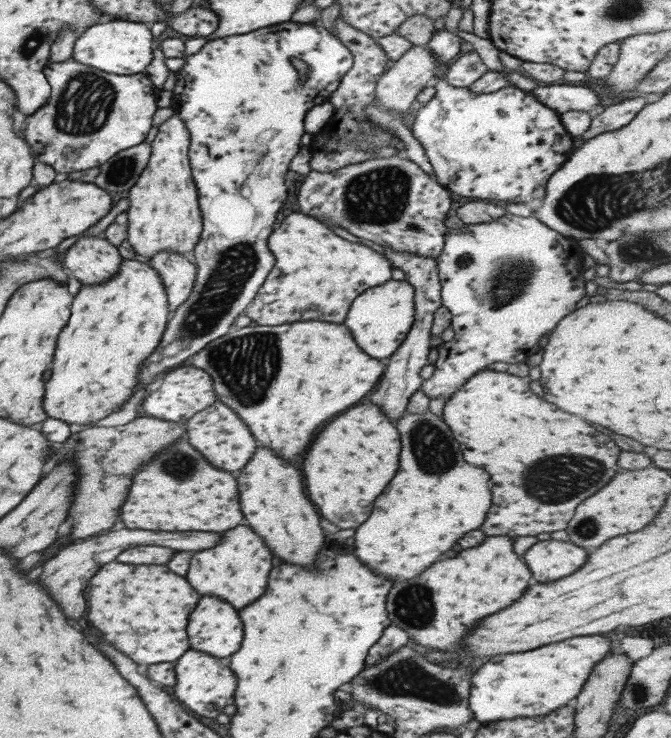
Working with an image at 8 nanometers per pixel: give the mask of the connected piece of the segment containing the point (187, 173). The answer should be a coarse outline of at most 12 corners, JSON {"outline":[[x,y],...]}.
{"outline":[[161,122],[128,190],[139,258],[191,259],[202,219],[189,132]]}

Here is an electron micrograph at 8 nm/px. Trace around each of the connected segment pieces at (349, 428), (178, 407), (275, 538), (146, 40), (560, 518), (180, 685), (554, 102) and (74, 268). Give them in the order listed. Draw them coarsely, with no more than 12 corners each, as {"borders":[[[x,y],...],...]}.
{"borders":[[[369,402],[329,422],[303,476],[319,516],[369,516],[399,466],[399,434]],[[188,362],[165,372],[141,408],[186,421],[216,401],[207,372]],[[257,445],[239,508],[272,556],[311,570],[323,544],[297,470]],[[149,24],[85,28],[71,57],[127,76],[153,60]],[[481,370],[442,419],[489,474],[487,536],[565,530],[619,448]],[[187,650],[173,696],[215,718],[235,690],[227,660]],[[546,84],[530,94],[557,114],[601,109],[583,86]],[[81,236],[64,252],[80,284],[101,284],[119,270],[116,247]]]}

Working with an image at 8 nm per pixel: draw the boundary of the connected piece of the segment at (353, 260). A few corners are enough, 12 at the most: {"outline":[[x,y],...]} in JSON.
{"outline":[[305,175],[267,246],[275,268],[242,314],[261,326],[341,324],[391,280],[385,255],[297,214]]}

